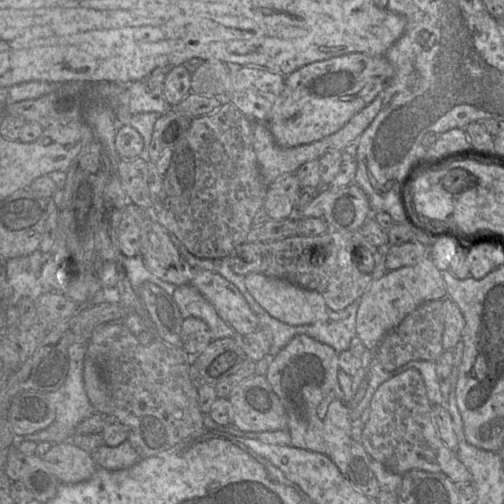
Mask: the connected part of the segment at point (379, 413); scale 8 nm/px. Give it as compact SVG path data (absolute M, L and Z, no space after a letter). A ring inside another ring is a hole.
M406 370L382 383L374 393L369 409L361 444L372 459L400 475L411 470L424 470L444 474L455 484L471 483L469 470L437 434L432 420L432 403L418 370Z

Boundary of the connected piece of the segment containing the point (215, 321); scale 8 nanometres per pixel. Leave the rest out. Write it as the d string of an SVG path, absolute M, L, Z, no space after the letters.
M191 284L178 286L172 297L179 308L182 318L203 320L208 325L213 340L239 337L219 317L209 301Z

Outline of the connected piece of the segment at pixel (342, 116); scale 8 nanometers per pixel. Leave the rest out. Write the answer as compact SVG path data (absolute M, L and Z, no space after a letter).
M350 53L305 65L285 77L284 89L275 101L267 122L276 143L294 147L323 139L344 127L359 111L370 104L393 76L393 67L385 56Z

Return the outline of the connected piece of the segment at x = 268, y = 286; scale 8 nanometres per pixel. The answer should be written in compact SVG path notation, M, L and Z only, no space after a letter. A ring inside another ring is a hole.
M250 273L245 285L256 302L273 318L290 326L302 326L317 322L327 310L323 296L314 290L296 285L288 280Z

